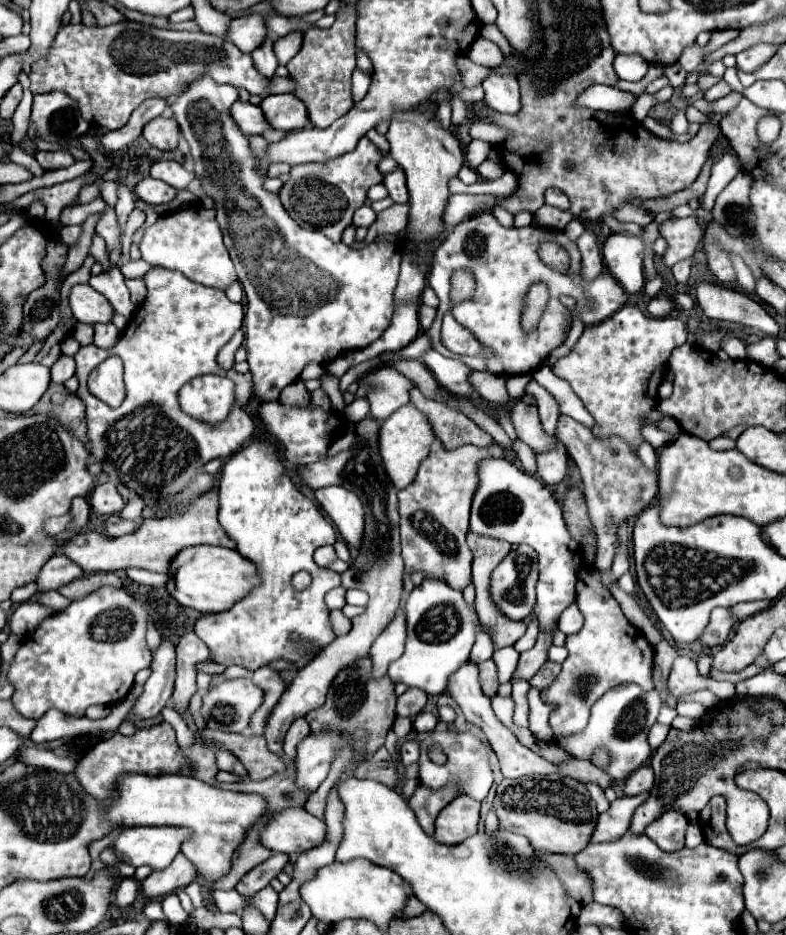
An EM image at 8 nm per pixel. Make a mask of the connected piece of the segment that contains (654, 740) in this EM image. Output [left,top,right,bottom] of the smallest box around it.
[648,723,670,751]

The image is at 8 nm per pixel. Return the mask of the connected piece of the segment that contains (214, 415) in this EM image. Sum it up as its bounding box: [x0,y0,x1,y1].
[178,375,236,425]

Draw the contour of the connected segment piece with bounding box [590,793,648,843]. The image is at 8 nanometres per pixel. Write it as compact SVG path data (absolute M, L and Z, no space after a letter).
M648 793L636 795L636 797L618 797L608 811L604 811L598 817L598 825L594 829L594 837L590 839L590 843L594 841L614 841L616 837L622 837L628 831L630 819L634 809L648 797Z

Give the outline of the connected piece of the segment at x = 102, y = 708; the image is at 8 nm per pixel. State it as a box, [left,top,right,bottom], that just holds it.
[85,705,110,720]

